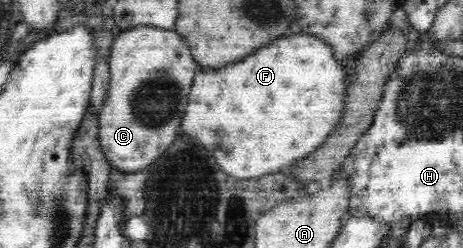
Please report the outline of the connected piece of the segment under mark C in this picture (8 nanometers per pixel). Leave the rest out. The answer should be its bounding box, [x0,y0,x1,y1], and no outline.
[98,25,199,173]

